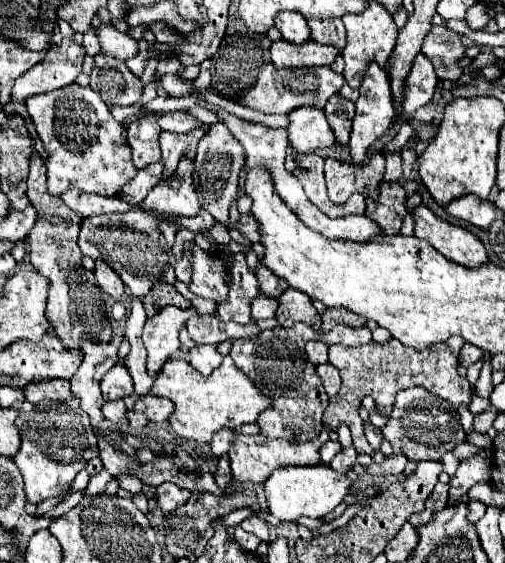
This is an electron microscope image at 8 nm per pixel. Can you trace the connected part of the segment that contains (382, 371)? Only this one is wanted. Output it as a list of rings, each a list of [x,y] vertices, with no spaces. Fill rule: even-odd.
[[[452,335],[452,339],[444,343],[436,343],[424,351],[410,349],[402,345],[396,339],[390,339],[388,343],[368,343],[362,347],[346,349],[344,345],[330,345],[330,363],[340,369],[342,377],[342,387],[336,397],[330,397],[330,403],[324,411],[324,425],[330,427],[330,431],[336,431],[340,423],[346,423],[352,431],[354,439],[354,449],[358,453],[372,455],[374,449],[368,445],[364,437],[364,423],[358,415],[360,403],[366,395],[372,395],[376,401],[376,411],[384,417],[390,417],[392,407],[394,407],[394,397],[398,391],[408,389],[408,387],[424,387],[430,393],[434,393],[440,399],[450,401],[454,407],[460,403],[470,403],[470,385],[468,379],[460,377],[456,367],[458,367],[458,353],[464,345],[464,339],[458,335]]]

